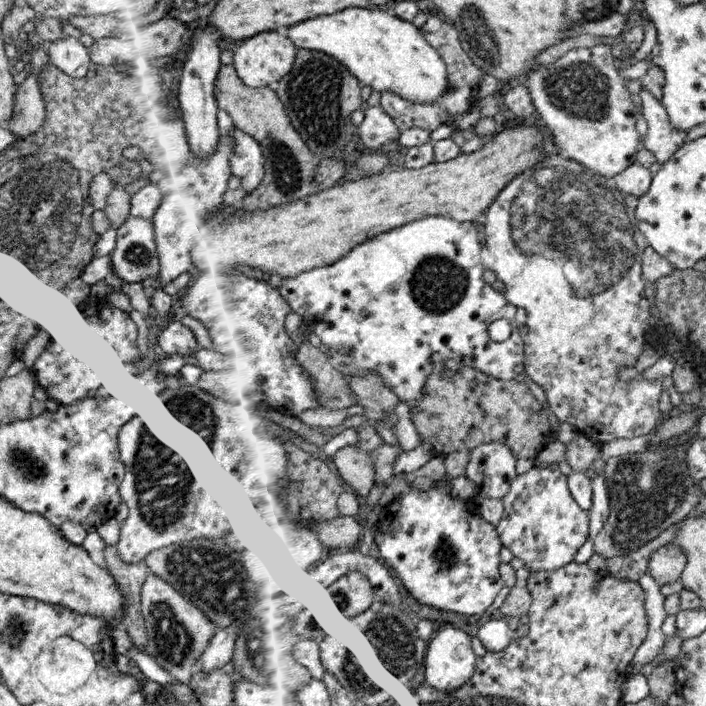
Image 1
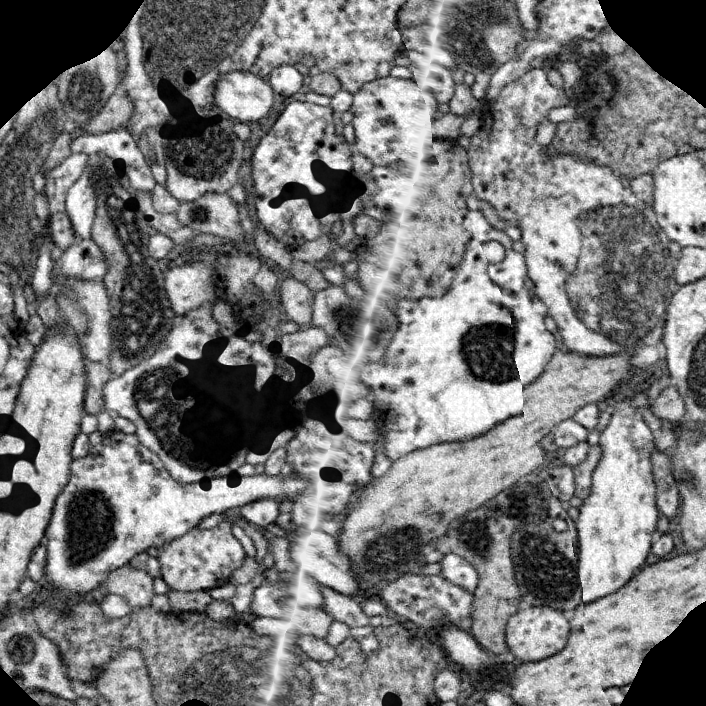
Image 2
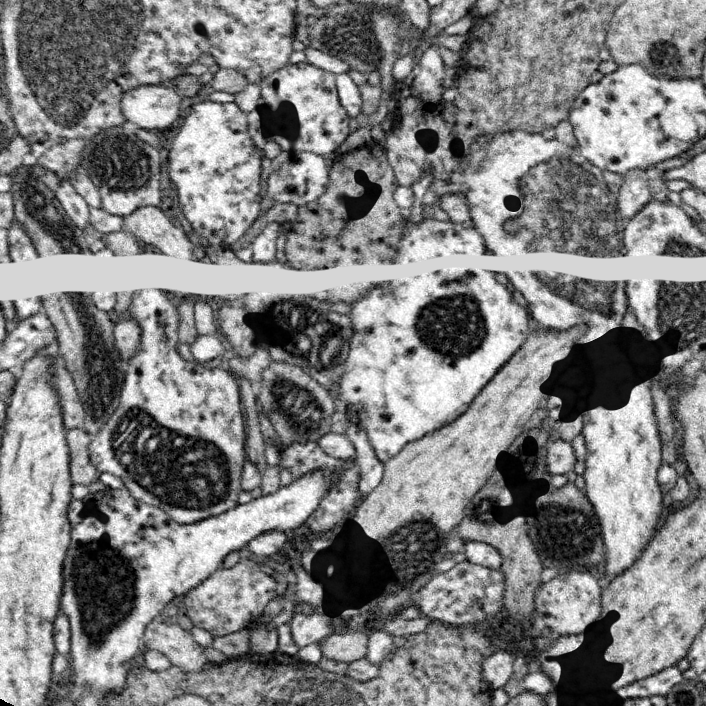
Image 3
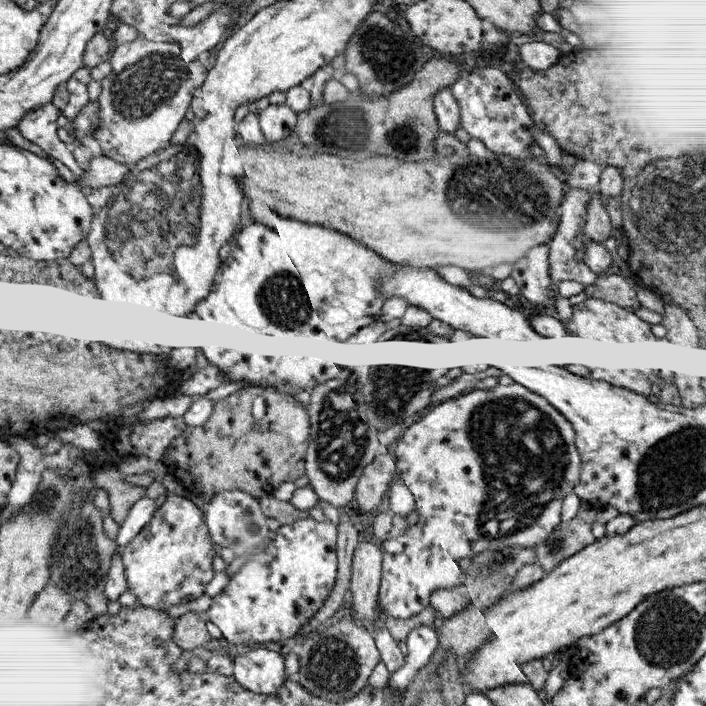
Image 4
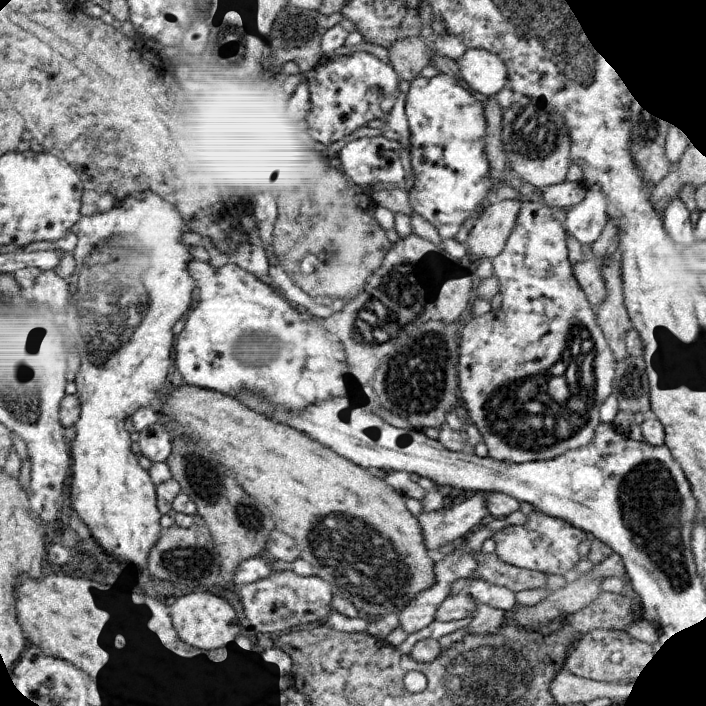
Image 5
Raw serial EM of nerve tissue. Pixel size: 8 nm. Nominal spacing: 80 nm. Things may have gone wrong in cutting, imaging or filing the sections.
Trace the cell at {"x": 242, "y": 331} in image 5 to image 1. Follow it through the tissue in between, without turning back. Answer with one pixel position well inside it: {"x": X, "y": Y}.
{"x": 399, "y": 305}

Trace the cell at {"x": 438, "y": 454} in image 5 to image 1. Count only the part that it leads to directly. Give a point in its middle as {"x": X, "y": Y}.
{"x": 68, "y": 464}

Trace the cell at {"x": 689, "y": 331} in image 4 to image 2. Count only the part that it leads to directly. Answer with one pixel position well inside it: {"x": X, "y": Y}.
{"x": 135, "y": 586}

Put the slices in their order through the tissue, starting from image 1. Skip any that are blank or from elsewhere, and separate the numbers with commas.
1, 2, 3, 4, 5

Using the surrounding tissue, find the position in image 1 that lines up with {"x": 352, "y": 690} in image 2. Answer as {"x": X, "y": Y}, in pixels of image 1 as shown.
{"x": 95, "y": 137}

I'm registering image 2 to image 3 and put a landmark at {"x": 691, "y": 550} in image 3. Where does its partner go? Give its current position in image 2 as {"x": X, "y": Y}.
{"x": 662, "y": 596}

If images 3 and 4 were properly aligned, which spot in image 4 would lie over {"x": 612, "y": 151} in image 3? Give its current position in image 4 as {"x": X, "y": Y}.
{"x": 74, "y": 208}

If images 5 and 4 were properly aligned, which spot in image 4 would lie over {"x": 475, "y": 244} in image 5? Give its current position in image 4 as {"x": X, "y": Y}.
{"x": 360, "y": 538}

